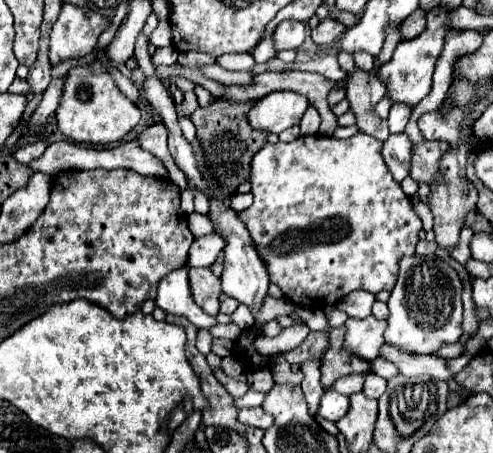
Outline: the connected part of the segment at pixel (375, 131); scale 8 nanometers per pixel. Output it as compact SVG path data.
M358 68L348 76L346 100L356 116L356 126L360 132L366 132L378 140L386 140L390 134L388 122L374 116L374 106L384 98L384 94L384 84L376 78L376 74Z

